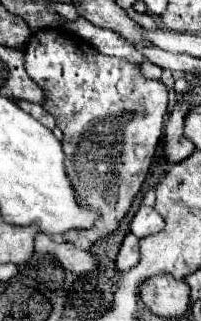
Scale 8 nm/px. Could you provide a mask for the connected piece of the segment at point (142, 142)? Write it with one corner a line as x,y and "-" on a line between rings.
59,27
31,33
25,45
25,69
45,93
41,103
43,109
55,117
57,127
63,131
61,143
65,153
65,171
69,173
73,189
77,189
77,199
81,205
99,213
99,219
91,229
69,231
63,237
69,243
75,243
81,237
89,243
95,243
119,227
149,173
157,143
163,133
163,117
167,115
167,87
161,81
143,77
139,63
103,55
81,37

